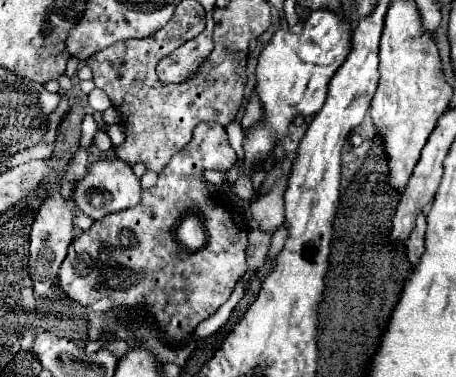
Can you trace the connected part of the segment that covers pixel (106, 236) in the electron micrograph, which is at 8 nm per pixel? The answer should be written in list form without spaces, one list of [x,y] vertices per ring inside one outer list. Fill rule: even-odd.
[[[216,123],[198,125],[194,129],[190,145],[186,145],[180,153],[176,153],[176,157],[172,157],[170,165],[164,167],[164,171],[158,175],[158,183],[152,189],[142,189],[142,201],[136,209],[126,209],[120,213],[112,213],[100,221],[94,221],[94,225],[88,231],[84,231],[78,239],[72,241],[72,245],[68,247],[68,257],[64,259],[58,275],[60,289],[72,301],[78,301],[84,307],[92,307],[96,313],[110,309],[110,305],[142,305],[146,301],[156,325],[164,329],[168,339],[178,341],[188,337],[192,333],[190,329],[196,327],[196,321],[200,323],[208,319],[212,313],[218,311],[222,303],[228,301],[228,297],[234,291],[234,285],[246,273],[244,251],[248,245],[248,227],[244,225],[240,213],[212,203],[202,185],[202,169],[230,169],[232,161],[236,161],[236,153],[228,143],[226,129]],[[186,211],[198,211],[208,229],[208,245],[198,253],[188,253],[186,249],[180,249],[174,239],[174,227],[178,225],[180,215],[184,215]],[[164,253],[174,253],[174,263],[166,279]]]

